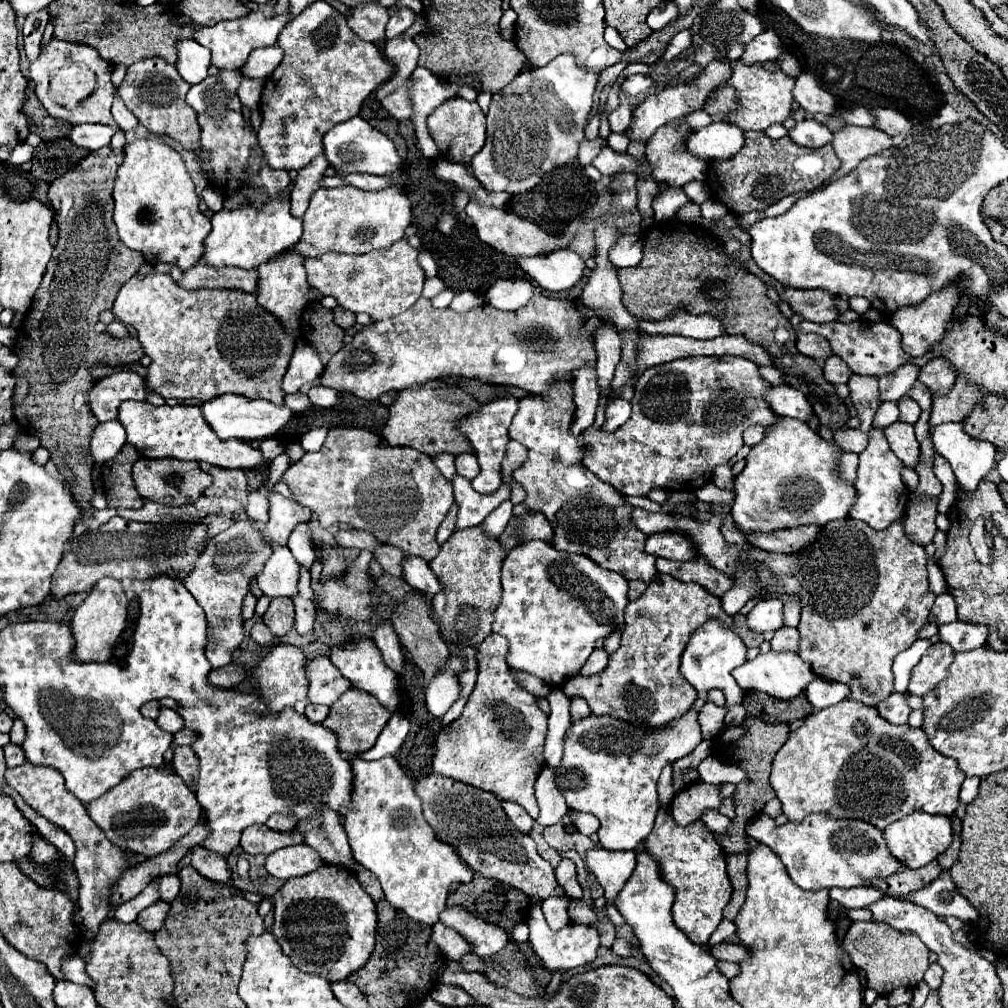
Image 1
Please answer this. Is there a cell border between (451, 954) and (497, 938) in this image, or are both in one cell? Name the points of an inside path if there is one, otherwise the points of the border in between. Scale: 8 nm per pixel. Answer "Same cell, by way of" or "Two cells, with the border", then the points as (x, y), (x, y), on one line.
Two cells, with the border (439, 921), (464, 935), (464, 938), (467, 938), (468, 942), (472, 943), (473, 953)

